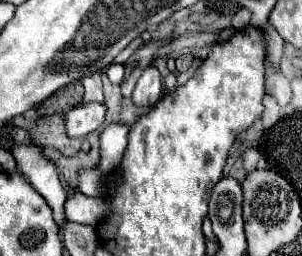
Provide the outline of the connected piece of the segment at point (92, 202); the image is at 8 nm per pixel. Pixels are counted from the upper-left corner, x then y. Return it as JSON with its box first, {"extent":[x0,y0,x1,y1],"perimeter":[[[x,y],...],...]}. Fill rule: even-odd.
{"extent":[65,193,107,225],"perimeter":[[[75,193],[69,203],[65,203],[65,217],[75,223],[97,225],[107,213],[107,203],[101,197],[87,197],[83,193]]]}

